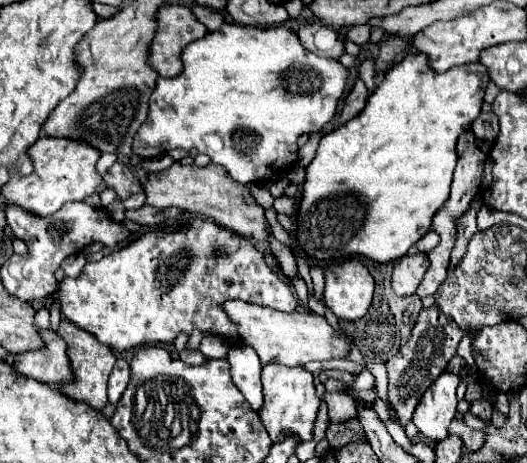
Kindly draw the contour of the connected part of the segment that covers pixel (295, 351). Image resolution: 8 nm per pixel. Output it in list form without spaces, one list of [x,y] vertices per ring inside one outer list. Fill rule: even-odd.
[[[226,301],[224,311],[238,329],[238,343],[256,349],[262,365],[282,363],[288,367],[298,367],[310,361],[328,361],[348,355],[348,347],[350,347],[348,337],[344,333],[336,333],[330,327],[330,323],[316,313],[310,311],[284,313],[246,301]]]

